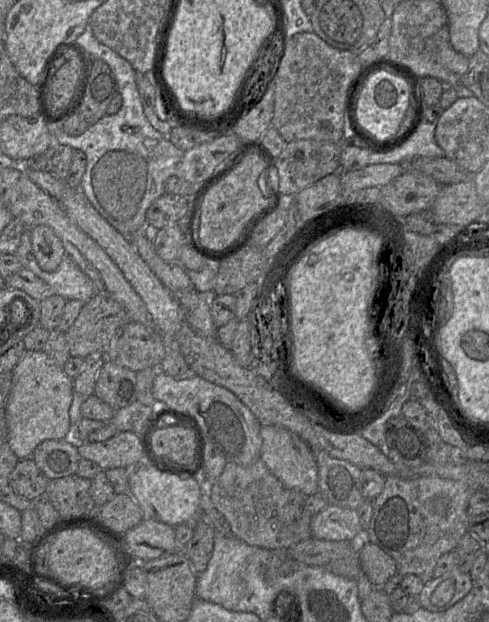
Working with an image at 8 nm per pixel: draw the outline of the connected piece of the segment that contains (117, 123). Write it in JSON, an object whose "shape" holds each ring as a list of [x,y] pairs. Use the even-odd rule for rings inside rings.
{"shape":[[[91,25],[74,42],[88,55],[89,65],[94,60],[104,61],[113,72],[122,95],[123,105],[116,114],[105,115],[97,123],[89,125],[79,136],[70,136],[60,127],[52,128],[54,145],[67,145],[81,150],[86,155],[86,170],[80,189],[98,213],[124,236],[142,232],[146,226],[146,212],[154,200],[165,194],[166,180],[176,174],[176,166],[185,151],[177,148],[168,138],[155,130],[144,114],[142,101],[136,85],[136,71],[132,65],[108,46],[100,43],[94,36]]]}

